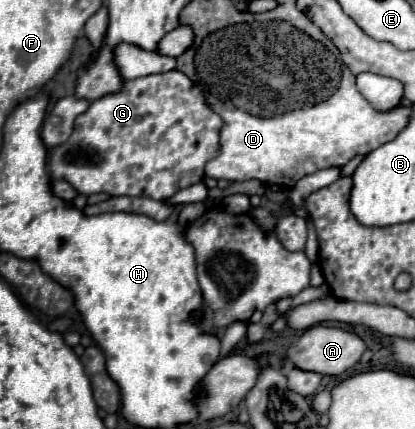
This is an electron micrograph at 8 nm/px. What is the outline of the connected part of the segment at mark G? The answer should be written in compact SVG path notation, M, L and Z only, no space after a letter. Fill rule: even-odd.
M173 69L167 73L137 77L125 81L121 93L111 93L97 99L75 119L71 137L53 147L49 153L49 175L53 179L69 181L73 189L83 195L107 193L165 201L177 191L187 189L205 177L207 161L217 157L221 151L219 133L223 125L223 119L211 109L203 91L185 73Z

